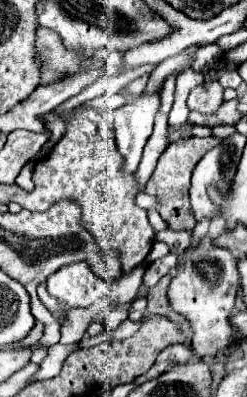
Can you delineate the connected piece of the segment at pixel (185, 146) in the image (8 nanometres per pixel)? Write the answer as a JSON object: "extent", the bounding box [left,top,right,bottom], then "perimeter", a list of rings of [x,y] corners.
{"extent":[145,138,221,232],"perimeter":[[[191,138],[191,140],[183,140],[177,144],[167,146],[167,150],[159,156],[159,162],[155,166],[155,172],[151,176],[151,180],[147,182],[145,192],[157,198],[157,212],[161,214],[161,218],[165,220],[165,224],[171,230],[187,230],[191,232],[195,226],[195,216],[191,214],[191,202],[189,202],[189,182],[191,182],[191,172],[195,168],[195,164],[201,160],[201,156],[205,152],[209,152],[211,148],[215,148],[221,142],[221,138]]]}

